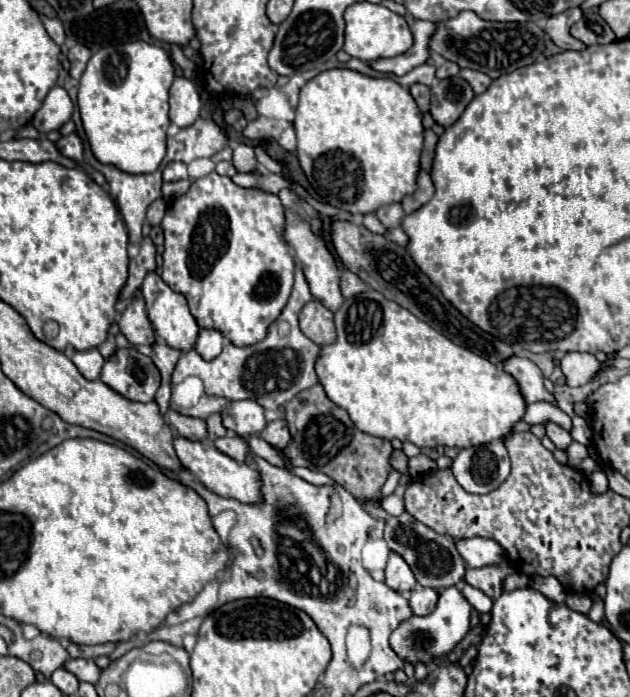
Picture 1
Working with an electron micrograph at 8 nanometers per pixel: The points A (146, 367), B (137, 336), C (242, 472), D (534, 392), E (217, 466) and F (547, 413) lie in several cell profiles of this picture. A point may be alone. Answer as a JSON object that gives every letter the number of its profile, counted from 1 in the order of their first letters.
{"A":1,"B":2,"C":3,"D":4,"E":3,"F":5}

